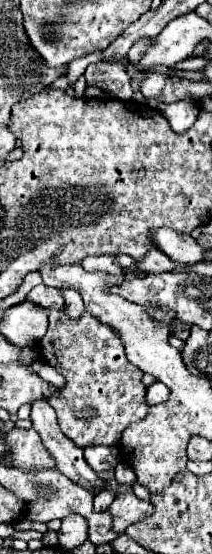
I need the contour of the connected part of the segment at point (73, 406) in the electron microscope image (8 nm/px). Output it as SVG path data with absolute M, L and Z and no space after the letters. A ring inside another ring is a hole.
M50 308L50 326L38 344L42 360L48 360L64 378L66 388L58 390L48 404L56 410L60 430L80 448L92 444L114 446L120 442L122 432L142 420L148 414L148 404L144 402L146 386L142 384L142 370L132 366L126 358L122 340L116 330L98 322L92 314L84 312L80 320L66 314L66 308ZM92 408L98 412L96 418L80 420L76 410Z

